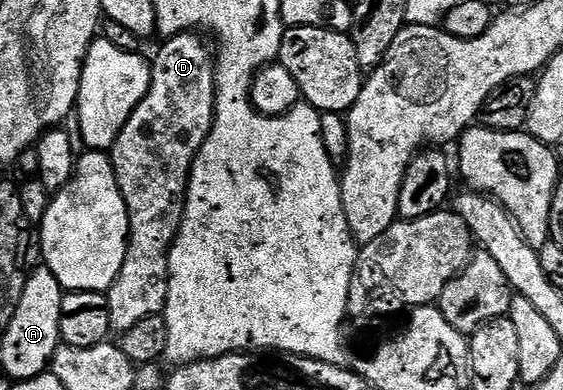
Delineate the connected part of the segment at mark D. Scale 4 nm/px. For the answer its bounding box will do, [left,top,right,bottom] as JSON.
[107,31,215,334]

